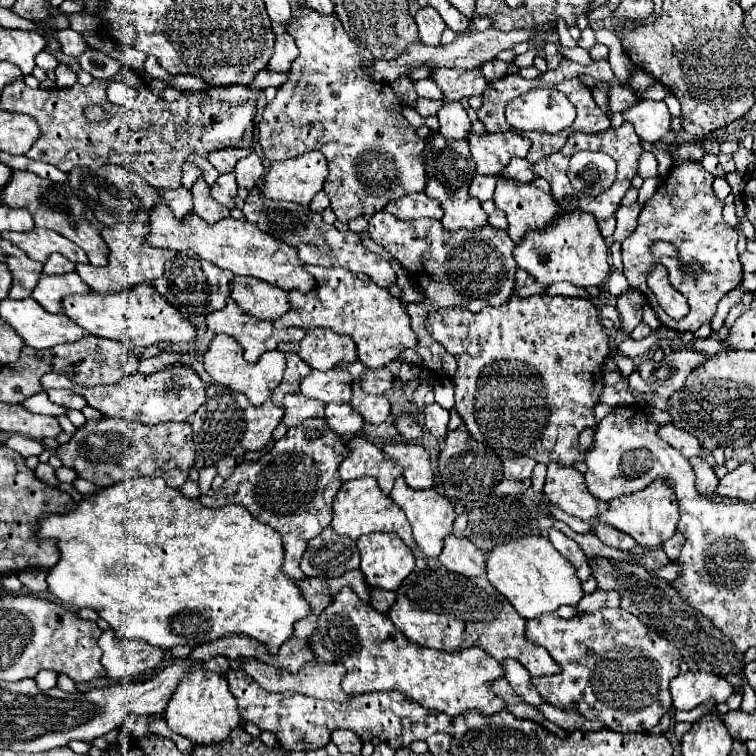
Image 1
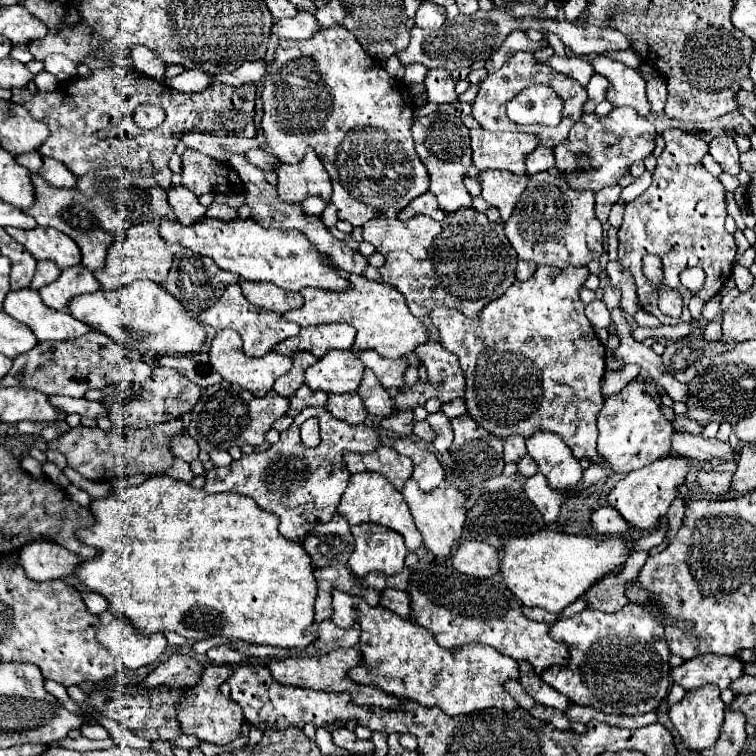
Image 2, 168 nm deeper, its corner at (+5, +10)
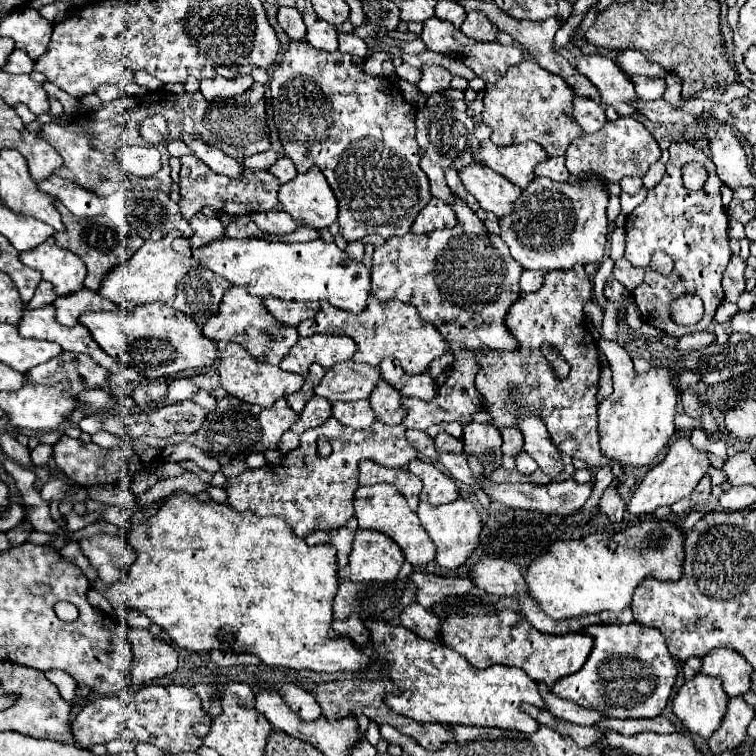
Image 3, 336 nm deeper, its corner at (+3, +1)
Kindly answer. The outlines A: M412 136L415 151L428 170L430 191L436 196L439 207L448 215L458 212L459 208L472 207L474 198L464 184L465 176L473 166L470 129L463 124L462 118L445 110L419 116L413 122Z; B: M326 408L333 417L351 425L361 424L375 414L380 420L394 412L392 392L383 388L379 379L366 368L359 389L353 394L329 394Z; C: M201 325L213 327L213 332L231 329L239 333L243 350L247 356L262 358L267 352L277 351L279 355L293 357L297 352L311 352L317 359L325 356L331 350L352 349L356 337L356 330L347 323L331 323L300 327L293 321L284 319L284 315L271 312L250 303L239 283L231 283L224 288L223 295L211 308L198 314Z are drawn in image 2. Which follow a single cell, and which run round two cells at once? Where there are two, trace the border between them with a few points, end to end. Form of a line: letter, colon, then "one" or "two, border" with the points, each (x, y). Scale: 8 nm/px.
A: one
B: two, border (356, 391), (362, 399), (369, 417)
C: two, border (300, 327), (295, 335), (280, 341), (273, 348), (274, 350)

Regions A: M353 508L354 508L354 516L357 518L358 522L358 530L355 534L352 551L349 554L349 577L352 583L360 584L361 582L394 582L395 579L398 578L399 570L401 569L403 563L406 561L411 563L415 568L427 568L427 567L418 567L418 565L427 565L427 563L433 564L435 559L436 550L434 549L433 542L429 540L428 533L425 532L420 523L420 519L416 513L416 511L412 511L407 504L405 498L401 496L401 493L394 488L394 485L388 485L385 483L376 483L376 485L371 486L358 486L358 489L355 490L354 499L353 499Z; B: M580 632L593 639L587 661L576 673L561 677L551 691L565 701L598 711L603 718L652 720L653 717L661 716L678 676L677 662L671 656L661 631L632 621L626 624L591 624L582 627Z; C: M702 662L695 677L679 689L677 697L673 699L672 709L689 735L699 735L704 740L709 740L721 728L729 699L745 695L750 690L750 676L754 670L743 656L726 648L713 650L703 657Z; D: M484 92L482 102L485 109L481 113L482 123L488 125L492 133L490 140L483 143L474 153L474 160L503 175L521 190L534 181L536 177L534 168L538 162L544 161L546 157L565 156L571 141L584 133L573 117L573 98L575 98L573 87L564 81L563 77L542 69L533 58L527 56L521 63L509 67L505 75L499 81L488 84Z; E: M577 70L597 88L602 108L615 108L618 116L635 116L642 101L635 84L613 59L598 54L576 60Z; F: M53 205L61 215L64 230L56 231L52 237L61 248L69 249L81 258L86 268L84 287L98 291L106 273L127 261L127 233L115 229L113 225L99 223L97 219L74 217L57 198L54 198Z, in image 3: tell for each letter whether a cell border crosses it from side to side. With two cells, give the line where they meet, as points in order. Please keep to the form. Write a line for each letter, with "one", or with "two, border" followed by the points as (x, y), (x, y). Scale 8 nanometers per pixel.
A: two, border (358, 529), (378, 530), (386, 534), (401, 549), (406, 560)
B: one
C: two, border (698, 673), (701, 672), (705, 675), (716, 677), (721, 683), (723, 692), (729, 698)
D: two, border (490, 140), (501, 146), (534, 140), (542, 146), (548, 156)
E: one
F: one

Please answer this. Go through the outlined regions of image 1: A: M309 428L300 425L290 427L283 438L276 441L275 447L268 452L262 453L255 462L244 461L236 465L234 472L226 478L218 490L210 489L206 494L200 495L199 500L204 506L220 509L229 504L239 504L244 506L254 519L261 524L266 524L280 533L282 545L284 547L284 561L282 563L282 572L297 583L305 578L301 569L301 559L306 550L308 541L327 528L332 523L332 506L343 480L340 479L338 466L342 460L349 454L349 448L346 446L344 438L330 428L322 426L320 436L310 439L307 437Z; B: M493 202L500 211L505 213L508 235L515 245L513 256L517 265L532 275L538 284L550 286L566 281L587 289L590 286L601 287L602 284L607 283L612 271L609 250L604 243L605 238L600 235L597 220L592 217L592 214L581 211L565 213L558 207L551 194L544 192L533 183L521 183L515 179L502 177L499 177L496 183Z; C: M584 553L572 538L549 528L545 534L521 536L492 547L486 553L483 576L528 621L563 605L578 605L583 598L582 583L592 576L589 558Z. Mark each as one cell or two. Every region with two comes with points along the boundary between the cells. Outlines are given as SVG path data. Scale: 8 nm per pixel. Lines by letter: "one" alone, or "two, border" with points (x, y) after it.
A: one
B: two, border (565, 214), (545, 229), (529, 231), (515, 245)
C: two, border (545, 533), (549, 541), (571, 563), (575, 570), (575, 575), (581, 583)

